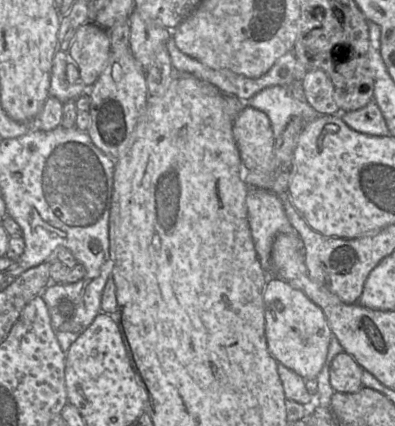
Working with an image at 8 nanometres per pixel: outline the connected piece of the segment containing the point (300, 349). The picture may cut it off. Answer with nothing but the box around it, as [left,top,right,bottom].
[263,277,332,379]

